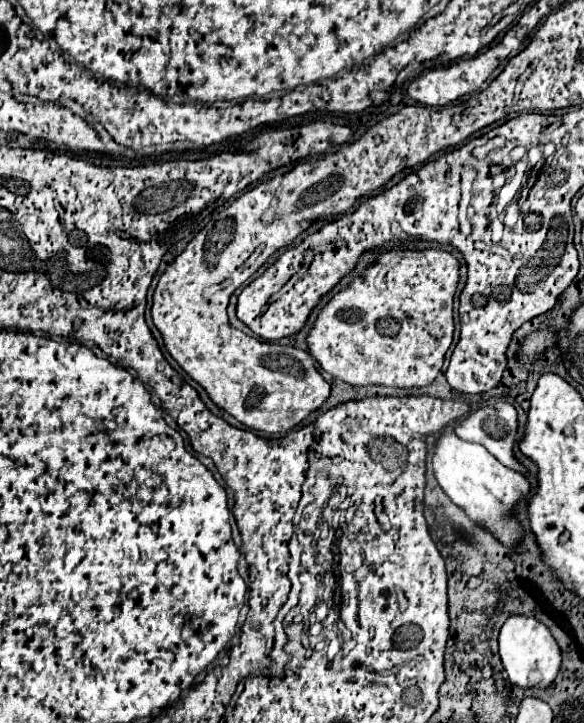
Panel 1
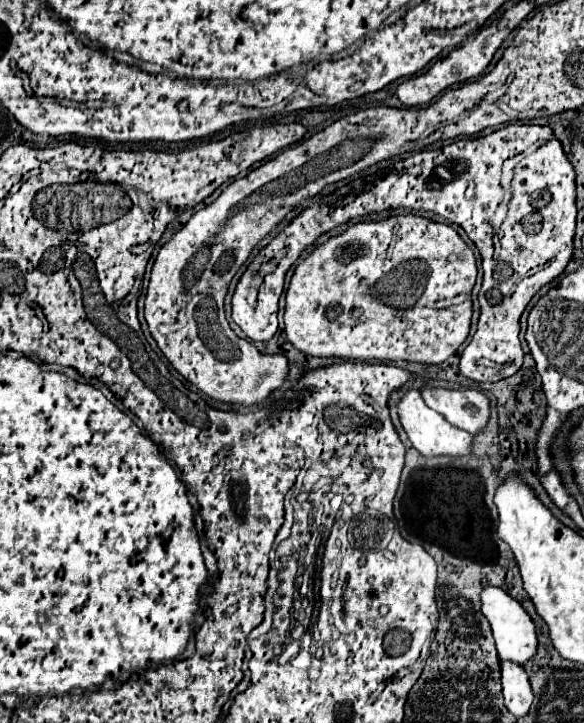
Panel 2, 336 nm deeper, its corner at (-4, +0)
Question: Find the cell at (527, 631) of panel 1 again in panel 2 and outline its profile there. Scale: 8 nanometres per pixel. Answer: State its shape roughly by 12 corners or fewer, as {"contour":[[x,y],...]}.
{"contour":[[483,587],[497,653],[519,665],[537,653],[527,611],[499,587]]}

